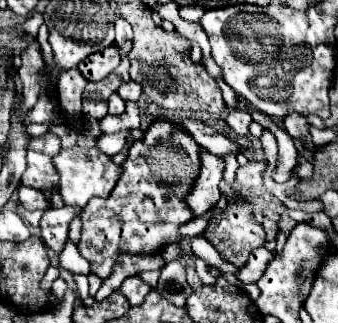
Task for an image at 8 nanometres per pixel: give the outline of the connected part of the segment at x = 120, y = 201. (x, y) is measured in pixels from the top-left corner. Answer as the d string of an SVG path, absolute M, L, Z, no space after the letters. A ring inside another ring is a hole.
M159 120L149 126L143 140L135 140L129 150L129 158L123 164L123 174L111 192L109 198L93 198L81 212L81 242L79 252L91 264L91 272L97 274L101 280L111 274L111 268L119 256L119 252L129 254L153 254L159 252L163 246L171 242L183 240L179 236L179 226L189 222L193 214L185 206L185 196L191 190L193 182L193 152L201 152L201 146L183 130L179 130L173 122Z

